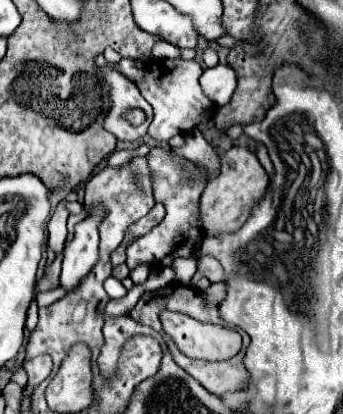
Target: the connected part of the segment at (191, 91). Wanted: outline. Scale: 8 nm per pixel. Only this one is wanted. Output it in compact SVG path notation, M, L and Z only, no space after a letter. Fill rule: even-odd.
M164 59L156 67L158 67L158 71L154 75L150 75L150 67L148 67L146 79L142 83L138 83L142 97L154 109L154 119L148 127L150 137L154 137L156 141L168 141L170 137L186 133L186 131L198 127L202 121L212 119L216 105L204 95L200 83L198 83L198 79L202 75L202 67L196 61Z

